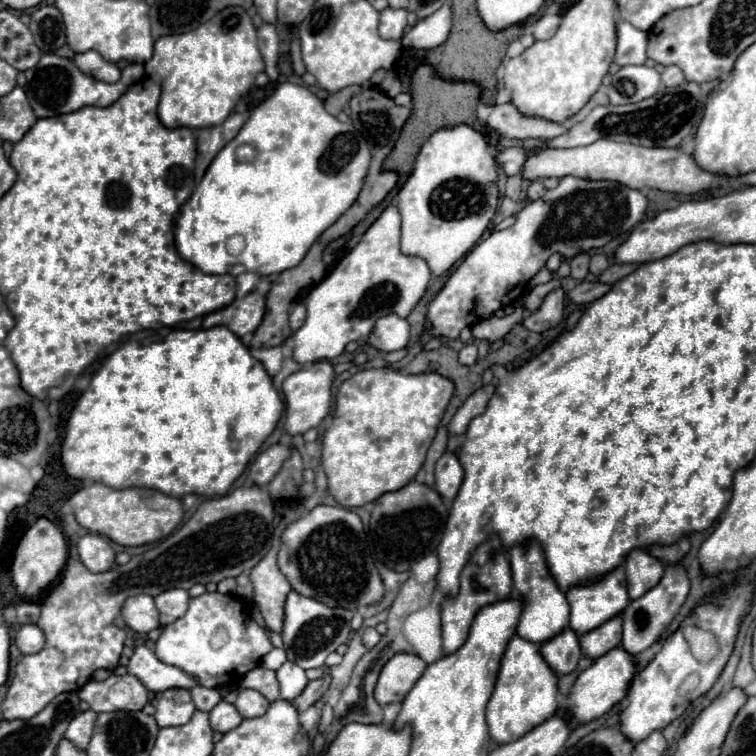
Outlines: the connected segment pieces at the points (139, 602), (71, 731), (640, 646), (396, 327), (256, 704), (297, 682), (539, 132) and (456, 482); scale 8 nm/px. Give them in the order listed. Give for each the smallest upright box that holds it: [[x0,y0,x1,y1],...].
[[122,595,160,633],[64,711,96,749],[622,565,690,655],[368,313,410,351],[234,689,270,717],[276,661,308,701],[486,103,566,139],[436,451,464,501]]

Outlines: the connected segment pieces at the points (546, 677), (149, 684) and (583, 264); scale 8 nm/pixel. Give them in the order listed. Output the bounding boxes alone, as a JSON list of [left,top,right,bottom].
[[486,635,558,745],[126,645,196,693],[570,253,590,279]]

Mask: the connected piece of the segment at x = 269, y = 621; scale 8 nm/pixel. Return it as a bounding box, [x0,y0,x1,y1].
[250,543,292,633]

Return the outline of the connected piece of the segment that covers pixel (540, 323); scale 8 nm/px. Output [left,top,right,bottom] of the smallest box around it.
[522,287,566,333]

